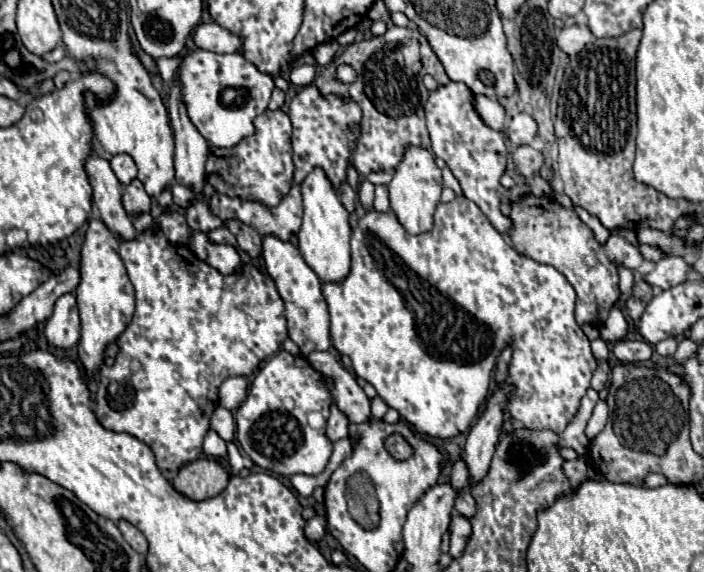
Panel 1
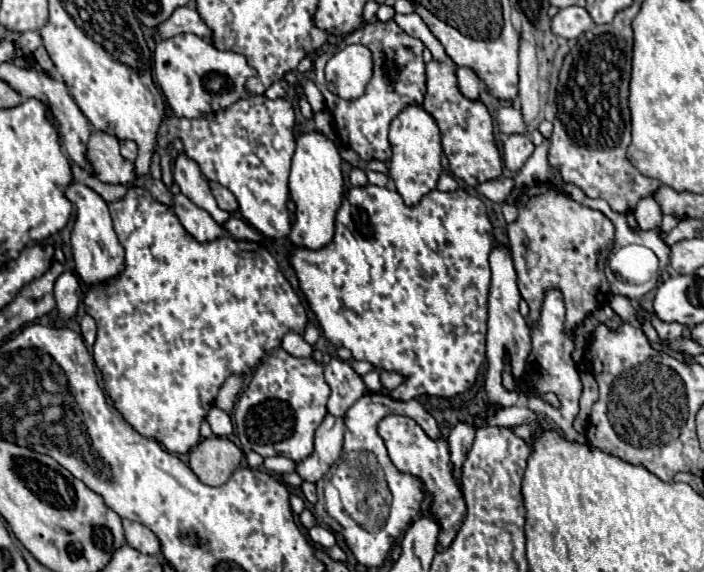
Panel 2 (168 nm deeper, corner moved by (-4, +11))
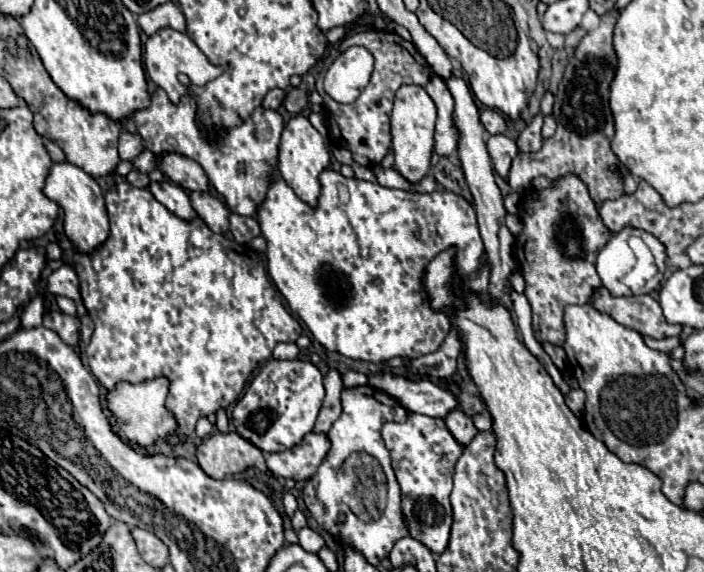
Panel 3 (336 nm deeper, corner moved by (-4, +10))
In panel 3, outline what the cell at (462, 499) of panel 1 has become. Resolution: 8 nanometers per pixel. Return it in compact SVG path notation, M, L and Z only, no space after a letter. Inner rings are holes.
M460 409L450 411L444 417L444 421L446 421L446 427L450 429L450 433L456 437L456 441L460 441L462 445L468 445L472 441L472 437L476 435L476 427L474 427L472 419L466 413L462 413Z

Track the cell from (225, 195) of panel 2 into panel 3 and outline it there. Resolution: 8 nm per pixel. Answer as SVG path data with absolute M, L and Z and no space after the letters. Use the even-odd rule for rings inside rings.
M160 153L156 155L158 169L168 175L176 185L190 191L208 191L208 177L200 169L200 165L180 153Z

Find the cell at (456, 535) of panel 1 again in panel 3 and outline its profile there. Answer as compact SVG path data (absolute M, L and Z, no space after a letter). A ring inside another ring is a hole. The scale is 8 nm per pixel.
M408 411L408 419L404 423L384 425L382 437L386 449L390 451L392 467L402 489L400 507L406 529L414 539L422 541L432 553L440 555L448 545L452 527L452 505L448 499L452 491L452 473L464 447L452 437L444 419L418 415L412 411Z

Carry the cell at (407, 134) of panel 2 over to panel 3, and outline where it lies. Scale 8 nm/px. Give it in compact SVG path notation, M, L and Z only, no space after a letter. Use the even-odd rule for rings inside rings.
M402 85L396 91L394 109L390 115L392 125L392 149L396 155L396 171L408 181L416 183L428 173L430 155L434 151L434 123L436 123L436 105L430 95L420 85Z

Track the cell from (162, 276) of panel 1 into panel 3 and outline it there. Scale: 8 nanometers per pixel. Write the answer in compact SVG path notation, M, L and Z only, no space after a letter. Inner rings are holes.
M120 181L120 183L112 185L106 191L104 199L106 199L106 211L108 211L108 219L110 219L110 235L108 235L108 239L98 249L94 249L92 253L74 251L74 269L76 269L78 277L80 277L80 293L82 293L86 309L88 309L88 315L94 321L94 335L92 335L92 341L88 343L88 347L86 347L86 359L88 359L92 375L106 389L112 389L112 385L116 385L116 381L140 383L144 379L166 375L170 379L170 393L168 393L168 399L166 399L166 409L178 419L178 431L174 435L170 435L166 441L176 445L176 443L180 443L182 435L184 437L192 437L194 435L194 425L196 425L196 421L200 417L216 413L218 409L228 407L230 403L234 403L240 397L240 393L242 393L250 373L256 369L256 365L260 365L272 357L272 349L274 349L274 345L278 341L294 343L300 337L302 327L286 311L286 307L280 303L282 297L276 291L276 287L272 285L272 281L270 281L270 277L266 273L264 261L260 259L260 255L252 247L240 245L234 239L228 239L224 235L212 233L208 229L208 225L200 217L196 217L192 221L180 219L178 215L170 213L162 203L158 203L148 189L136 189L130 183L126 183L126 181Z

